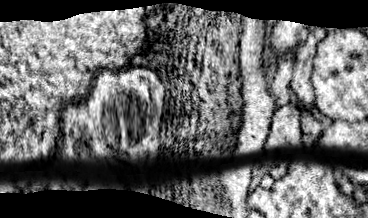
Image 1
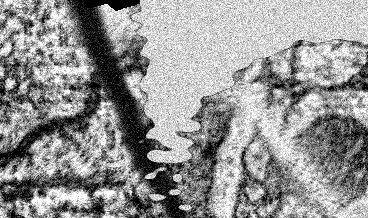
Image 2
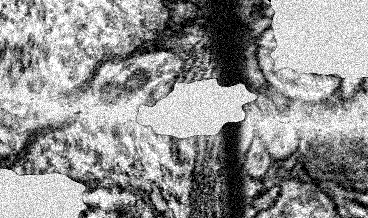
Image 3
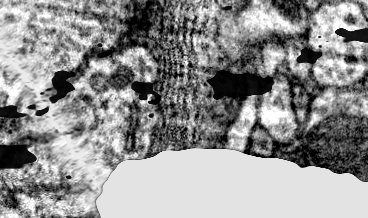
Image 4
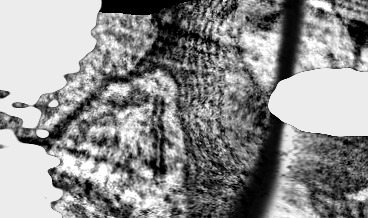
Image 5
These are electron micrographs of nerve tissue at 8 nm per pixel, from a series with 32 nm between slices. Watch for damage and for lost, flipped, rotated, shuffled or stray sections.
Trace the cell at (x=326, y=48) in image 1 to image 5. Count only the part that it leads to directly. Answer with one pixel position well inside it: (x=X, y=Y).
(x=319, y=42)

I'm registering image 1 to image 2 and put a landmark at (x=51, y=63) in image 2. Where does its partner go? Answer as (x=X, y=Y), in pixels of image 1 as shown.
(x=22, y=92)

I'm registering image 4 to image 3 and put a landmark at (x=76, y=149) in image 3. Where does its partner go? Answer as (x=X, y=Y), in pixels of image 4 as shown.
(x=53, y=162)

